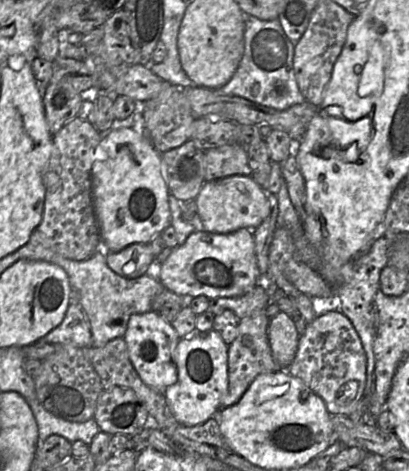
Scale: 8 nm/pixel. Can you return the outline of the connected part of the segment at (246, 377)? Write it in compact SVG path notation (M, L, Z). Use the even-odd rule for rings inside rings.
M266 309L254 312L242 319L239 324L239 333L228 346L228 393L222 400L221 408L227 408L238 403L253 381L262 374L271 374L282 371L283 368L275 361L268 338L270 318Z

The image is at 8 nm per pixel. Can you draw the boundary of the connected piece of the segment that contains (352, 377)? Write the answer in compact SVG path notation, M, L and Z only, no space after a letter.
M336 311L327 312L327 313L321 315L319 317L316 317L314 321L312 321L310 324L308 324L307 327L306 327L306 330L305 330L304 334L302 334L300 336L300 338L299 338L298 349L297 349L296 356L295 356L293 362L291 363L291 365L289 367L283 367L283 368L288 368L290 370L290 375L292 375L292 376L297 377L298 379L300 379L312 392L314 392L319 397L321 397L322 400L325 402L327 411L329 412L329 414L331 416L335 416L335 415L347 415L347 416L349 416L349 415L351 415L357 409L357 407L359 405L359 402L361 401L361 399L364 396L364 391L365 391L365 387L366 387L366 372L367 372L367 357L366 357L366 353L365 353L364 348L362 346L362 342L360 340L360 337L357 334L355 328L353 327L351 321L345 315L343 315L342 312L336 312Z

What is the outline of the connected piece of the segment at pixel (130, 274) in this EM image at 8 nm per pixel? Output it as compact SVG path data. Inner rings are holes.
M150 243L131 244L119 252L107 252L105 257L109 268L127 279L145 275L154 260L150 251Z

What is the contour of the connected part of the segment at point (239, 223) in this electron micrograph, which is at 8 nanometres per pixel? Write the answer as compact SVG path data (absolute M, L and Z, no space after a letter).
M243 175L205 182L196 197L196 203L203 231L217 234L229 234L242 228L254 230L270 212L267 192L251 176Z

